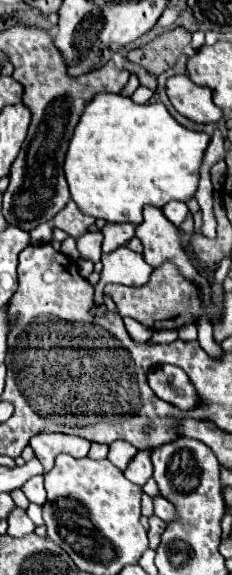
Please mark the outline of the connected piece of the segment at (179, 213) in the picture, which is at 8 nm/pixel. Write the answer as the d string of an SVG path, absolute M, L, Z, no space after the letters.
M172 201L172 203L166 203L166 205L164 205L162 213L164 213L164 217L166 217L170 223L180 225L180 223L186 219L186 215L188 215L188 207L186 207L186 203L176 203L176 201Z

